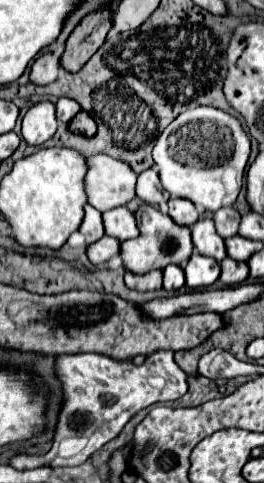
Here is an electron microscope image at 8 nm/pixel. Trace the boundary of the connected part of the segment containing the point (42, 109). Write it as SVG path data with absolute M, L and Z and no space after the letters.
M52 102L34 104L22 120L22 136L32 146L44 144L48 138L52 138L56 128L58 128L58 120Z

